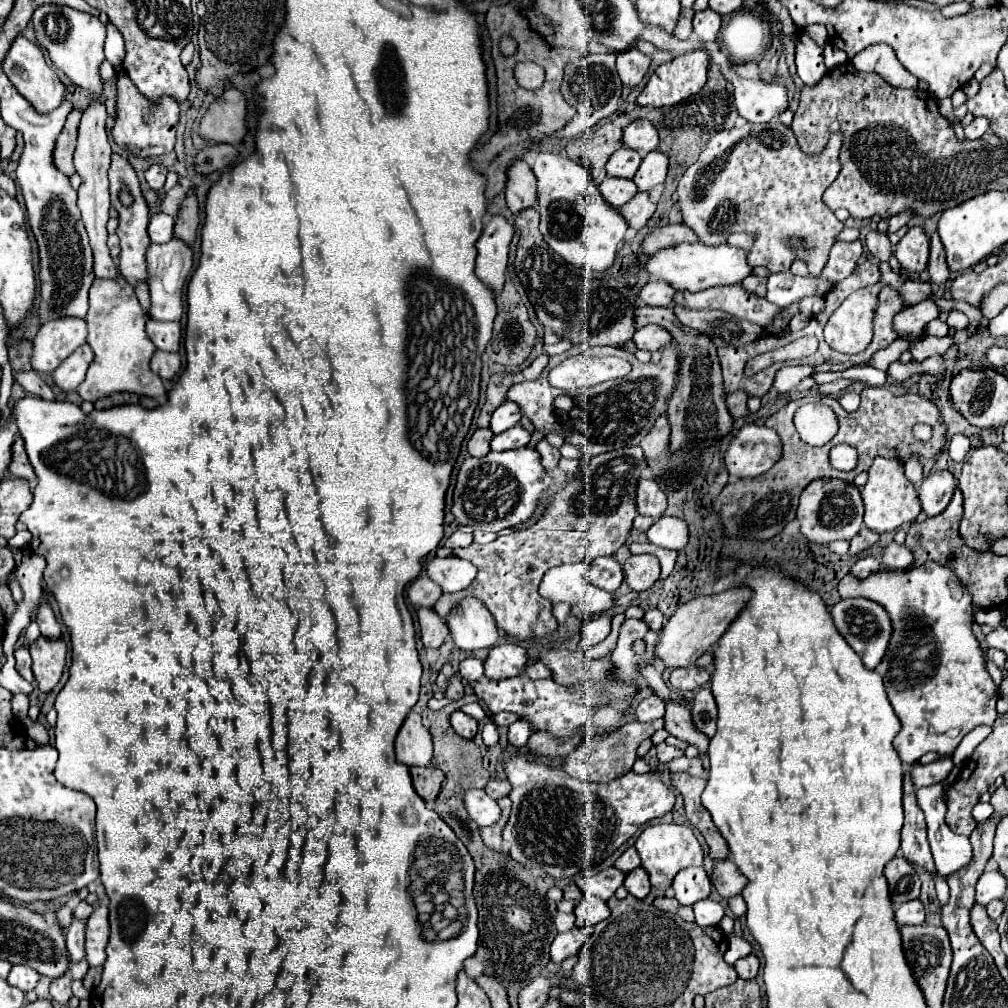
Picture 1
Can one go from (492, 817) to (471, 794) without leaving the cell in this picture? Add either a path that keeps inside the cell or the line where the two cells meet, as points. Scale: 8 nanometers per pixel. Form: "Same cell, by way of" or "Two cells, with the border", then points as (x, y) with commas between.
Same cell, by way of (481, 806)

